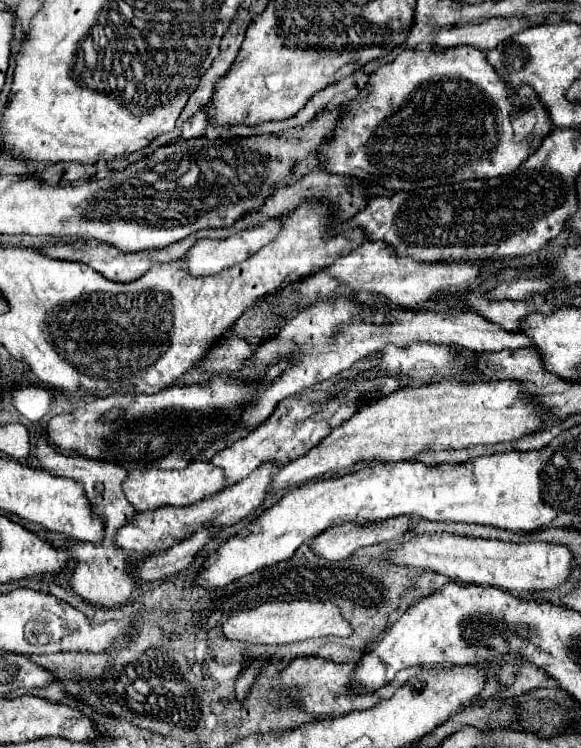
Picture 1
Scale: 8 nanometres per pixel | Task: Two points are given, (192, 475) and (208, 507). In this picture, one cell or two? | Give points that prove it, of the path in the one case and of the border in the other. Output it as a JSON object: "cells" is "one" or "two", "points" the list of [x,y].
{"cells":"two","points":[[138,512],[157,510],[157,508],[165,506],[190,506],[195,502],[200,502],[203,498],[207,498],[207,496],[218,494],[224,489]]}

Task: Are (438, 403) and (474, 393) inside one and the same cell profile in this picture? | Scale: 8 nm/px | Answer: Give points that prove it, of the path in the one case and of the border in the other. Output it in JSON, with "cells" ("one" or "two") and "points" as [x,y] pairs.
{"cells":"one","points":[[457,400]]}

